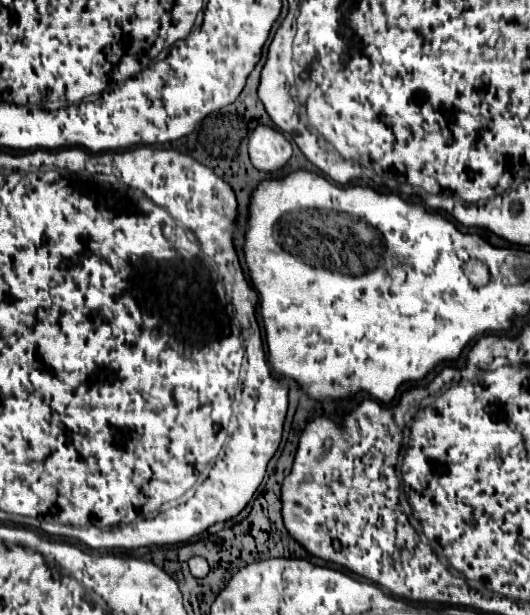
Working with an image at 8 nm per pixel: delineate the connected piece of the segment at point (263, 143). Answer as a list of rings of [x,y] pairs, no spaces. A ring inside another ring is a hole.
[[[256,126],[248,140],[248,154],[254,168],[274,172],[290,160],[292,144],[278,130],[270,126]]]

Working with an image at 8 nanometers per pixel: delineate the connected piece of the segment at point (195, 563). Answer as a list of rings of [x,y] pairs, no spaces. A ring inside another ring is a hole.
[[[194,556],[194,558],[190,558],[190,572],[192,572],[192,576],[194,578],[204,578],[206,574],[208,574],[208,562],[204,560],[204,558],[200,558],[200,556]]]

